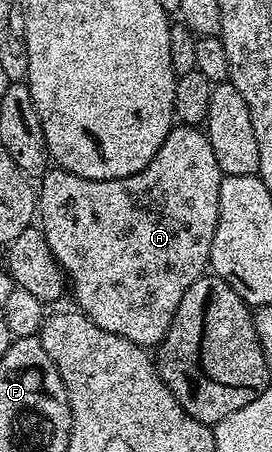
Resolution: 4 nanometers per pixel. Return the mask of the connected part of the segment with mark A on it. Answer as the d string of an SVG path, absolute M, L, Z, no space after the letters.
M184 123L171 127L168 138L144 170L119 180L89 180L51 167L41 177L36 192L36 216L50 252L68 281L69 291L74 291L77 311L96 322L100 330L120 334L120 338L128 338L147 350L161 344L174 321L180 298L184 298L184 290L204 275L210 263L222 177L205 131Z

